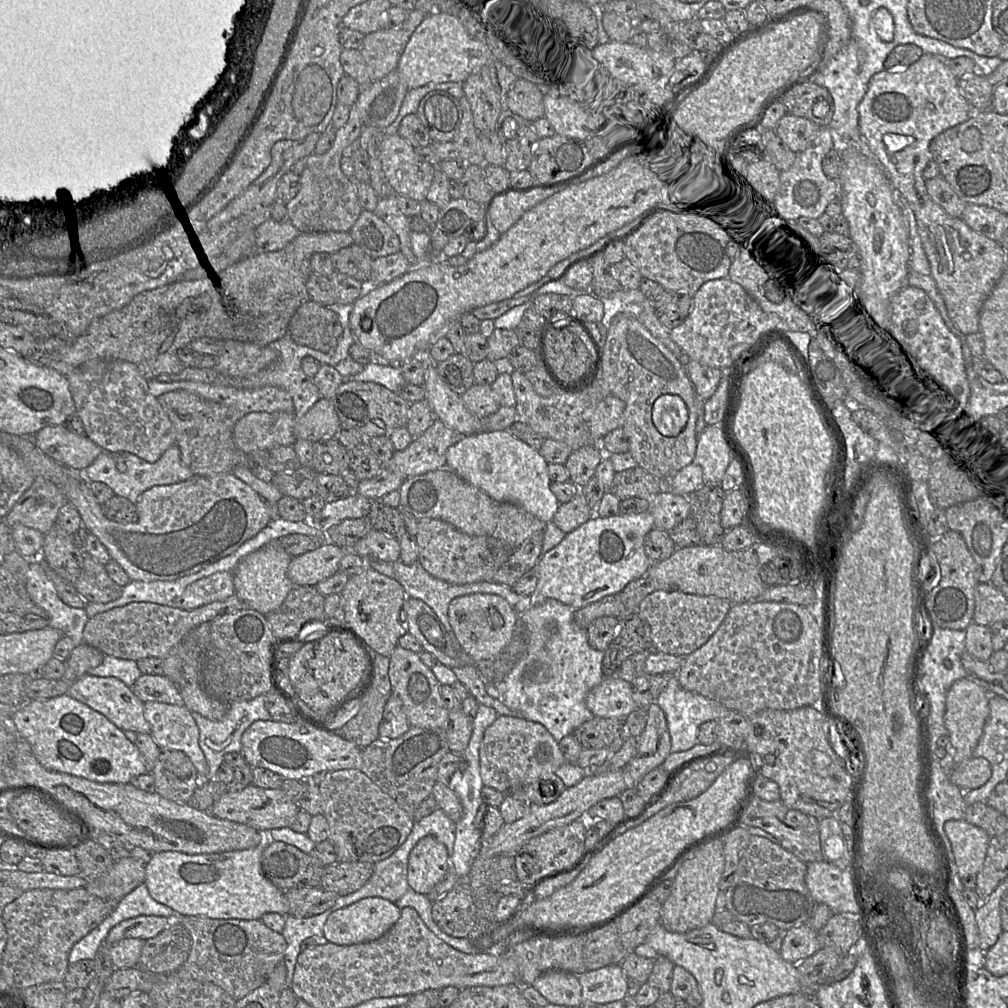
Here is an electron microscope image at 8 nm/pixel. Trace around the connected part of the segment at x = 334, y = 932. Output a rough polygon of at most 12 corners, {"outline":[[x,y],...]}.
{"outline":[[364,898],[333,912],[324,937],[336,945],[375,941],[401,909]]}

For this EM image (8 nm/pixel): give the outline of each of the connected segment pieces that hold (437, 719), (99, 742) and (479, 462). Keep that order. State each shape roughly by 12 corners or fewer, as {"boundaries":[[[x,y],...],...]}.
{"boundaries":[[[418,653],[389,656],[392,695],[411,727],[445,729],[441,684]],[[68,694],[29,700],[18,733],[50,771],[129,784],[136,745]],[[509,430],[462,436],[447,468],[551,522],[548,463]]]}

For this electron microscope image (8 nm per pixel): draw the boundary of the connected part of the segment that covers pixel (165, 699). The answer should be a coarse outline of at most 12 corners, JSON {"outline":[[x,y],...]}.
{"outline":[[142,674],[132,690],[143,703],[184,706],[165,675]]}

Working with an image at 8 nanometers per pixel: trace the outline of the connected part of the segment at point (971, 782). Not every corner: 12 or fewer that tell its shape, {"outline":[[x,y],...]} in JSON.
{"outline":[[983,757],[954,763],[949,780],[962,791],[991,777]]}

